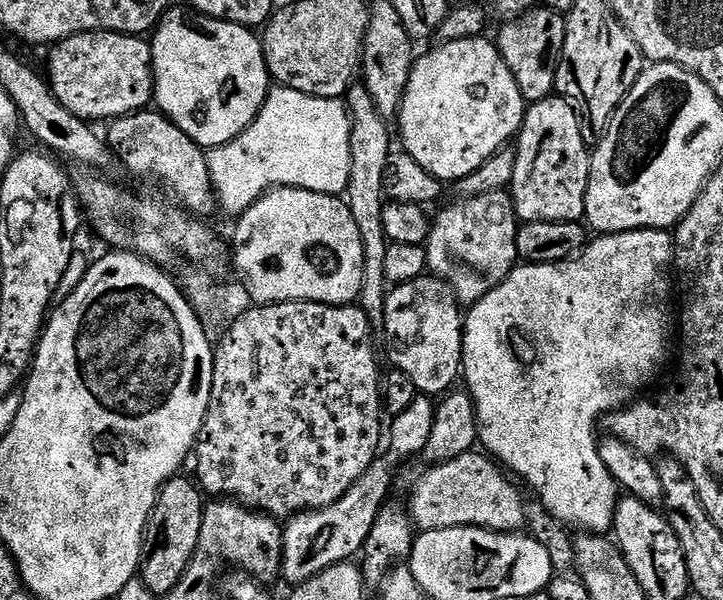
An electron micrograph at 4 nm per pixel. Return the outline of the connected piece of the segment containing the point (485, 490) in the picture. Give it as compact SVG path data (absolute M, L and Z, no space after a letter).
M465 452L455 460L437 463L432 472L424 473L422 480L415 482L408 514L419 531L456 522L463 527L486 528L509 534L523 529L521 526L526 514L519 492L506 480L506 474L495 459L479 452Z

